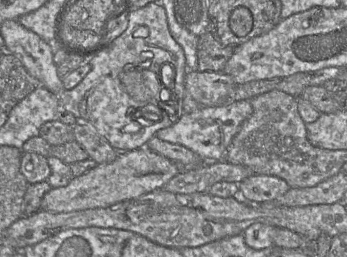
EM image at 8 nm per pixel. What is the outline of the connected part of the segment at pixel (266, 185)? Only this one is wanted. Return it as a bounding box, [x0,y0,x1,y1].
[239,175,290,203]

